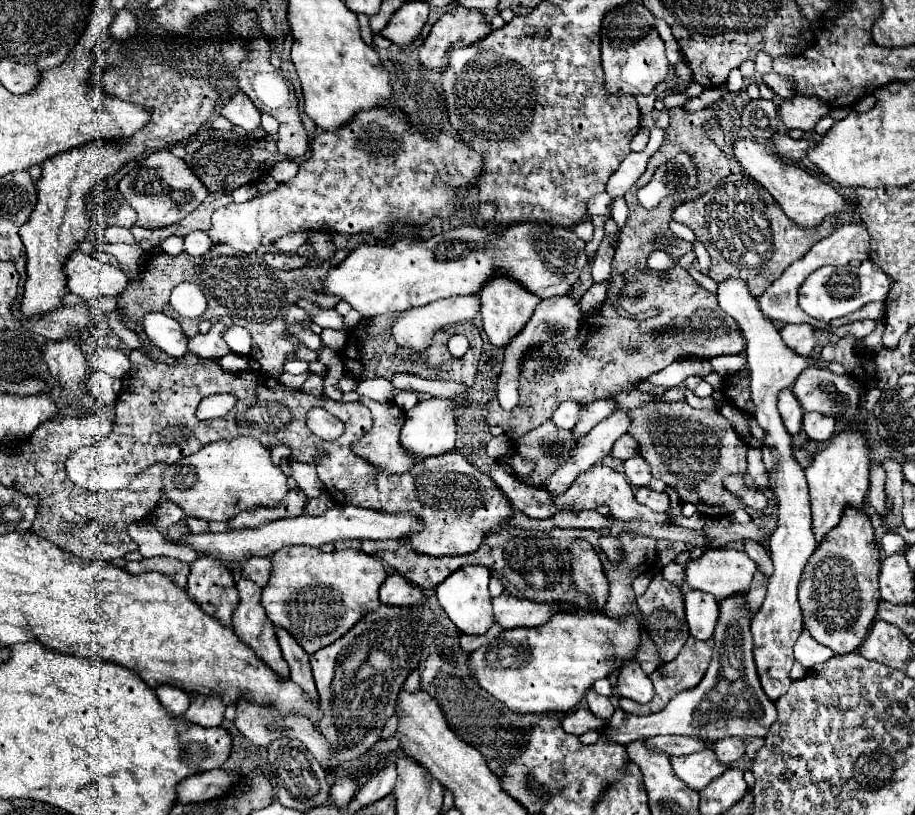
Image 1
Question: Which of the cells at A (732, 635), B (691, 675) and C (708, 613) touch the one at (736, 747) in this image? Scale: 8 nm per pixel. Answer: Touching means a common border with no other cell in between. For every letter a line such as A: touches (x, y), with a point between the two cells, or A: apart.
A: touches (727, 737)
B: apart
C: apart

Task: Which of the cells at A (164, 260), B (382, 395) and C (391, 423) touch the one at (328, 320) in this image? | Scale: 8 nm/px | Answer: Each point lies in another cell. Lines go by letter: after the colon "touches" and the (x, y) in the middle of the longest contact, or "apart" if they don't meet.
A: touches (317, 305)
B: apart
C: apart

